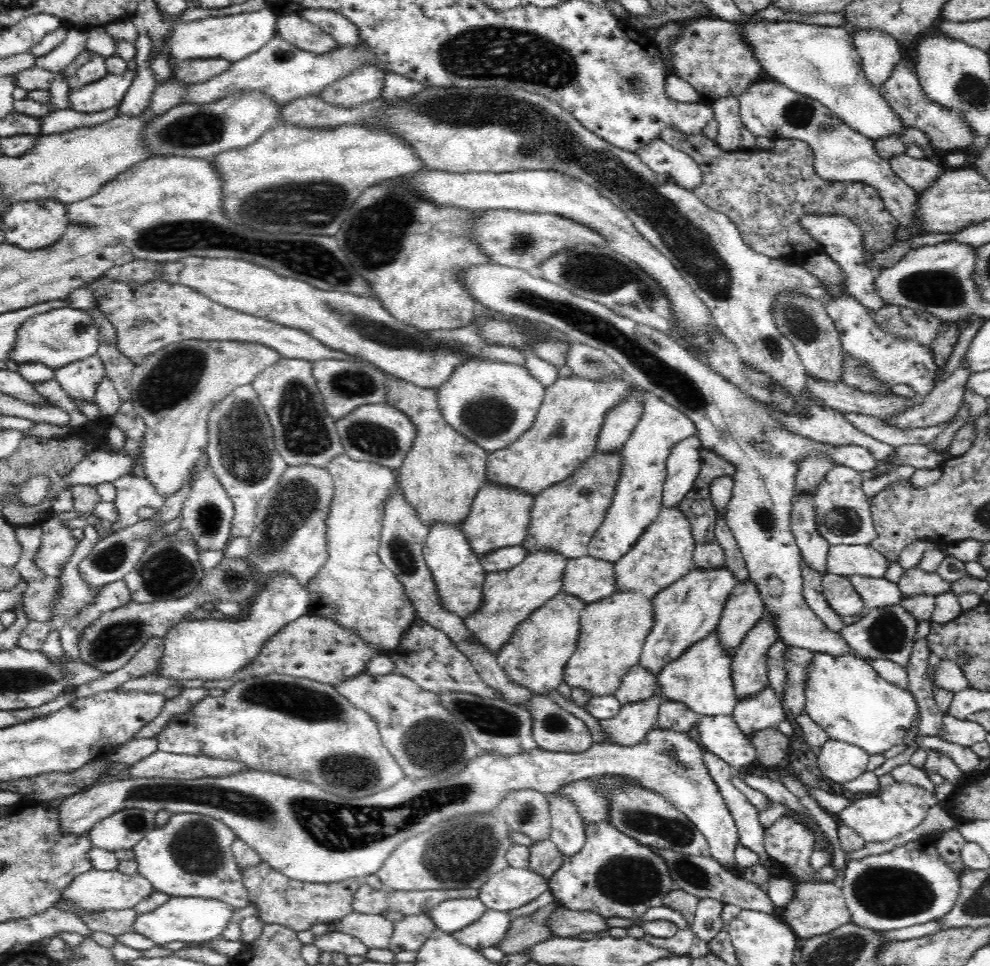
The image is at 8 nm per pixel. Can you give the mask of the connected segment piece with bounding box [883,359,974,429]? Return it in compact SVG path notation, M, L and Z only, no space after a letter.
M966 361L952 374L948 381L936 383L935 388L925 398L920 407L915 407L902 415L892 416L885 423L899 428L924 428L947 423L958 414L962 406L966 383L974 373L968 373Z

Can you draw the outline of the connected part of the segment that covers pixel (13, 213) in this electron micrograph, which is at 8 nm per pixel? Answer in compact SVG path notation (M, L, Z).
M56 199L31 200L11 204L3 214L4 238L21 249L43 249L63 237L68 222L66 205Z

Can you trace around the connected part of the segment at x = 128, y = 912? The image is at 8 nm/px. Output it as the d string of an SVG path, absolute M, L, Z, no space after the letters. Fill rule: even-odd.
M60 898L58 902L54 904L54 907L66 912L74 913L74 915L80 917L86 926L94 931L97 935L99 932L106 932L106 934L113 934L114 936L120 936L126 932L132 931L132 926L136 917L139 915L136 913L136 909L124 909L124 910L102 910L102 912L85 912L83 908L79 906L73 906L71 902Z

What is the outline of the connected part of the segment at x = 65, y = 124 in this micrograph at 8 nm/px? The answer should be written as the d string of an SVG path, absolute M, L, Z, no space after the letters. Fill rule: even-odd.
M119 107L108 108L100 112L78 112L74 109L58 109L50 112L42 119L42 130L39 136L69 132L84 127L92 127L119 115Z

